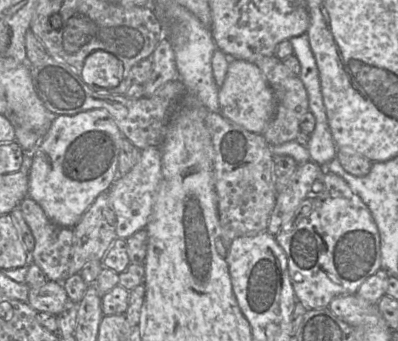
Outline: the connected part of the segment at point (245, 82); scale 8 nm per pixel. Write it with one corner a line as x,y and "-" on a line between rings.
230,59
218,101
220,113
226,119
255,134
263,134
276,112
276,98
260,69
255,63
240,59

